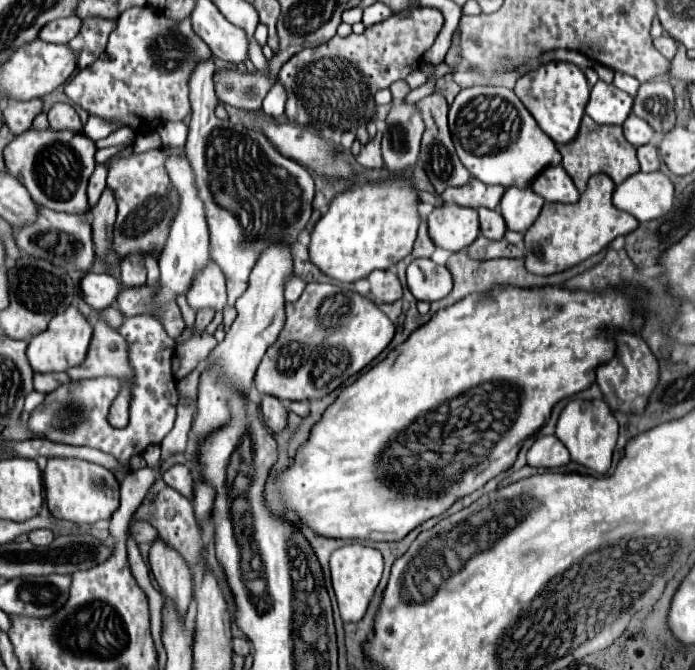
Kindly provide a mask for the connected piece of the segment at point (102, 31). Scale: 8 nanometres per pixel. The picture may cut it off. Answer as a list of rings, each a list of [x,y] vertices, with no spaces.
[[[89,17],[83,19],[77,37],[69,43],[77,55],[79,69],[93,63],[107,47],[109,33],[117,27],[117,19],[103,19],[103,17]]]

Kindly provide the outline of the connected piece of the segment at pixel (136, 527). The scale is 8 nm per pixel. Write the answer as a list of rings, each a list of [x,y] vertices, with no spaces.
[[[135,521],[133,525],[131,525],[131,529],[129,529],[129,533],[131,533],[131,537],[133,537],[133,541],[139,545],[139,543],[153,543],[159,535],[157,535],[157,531],[153,531],[151,529],[151,525],[149,523],[145,523],[145,521]]]

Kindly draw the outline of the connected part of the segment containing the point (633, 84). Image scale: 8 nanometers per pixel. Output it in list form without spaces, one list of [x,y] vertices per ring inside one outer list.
[[[615,73],[613,85],[619,87],[621,91],[629,93],[631,97],[635,97],[635,93],[637,93],[637,89],[639,89],[639,81],[633,79],[633,77],[629,77],[629,75],[625,75],[625,73]]]

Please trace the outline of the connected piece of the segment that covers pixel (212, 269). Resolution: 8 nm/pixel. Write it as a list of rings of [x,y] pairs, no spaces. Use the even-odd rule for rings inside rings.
[[[211,259],[195,275],[195,279],[187,291],[187,301],[193,309],[211,307],[215,311],[221,311],[225,307],[225,301],[227,301],[225,275]]]

